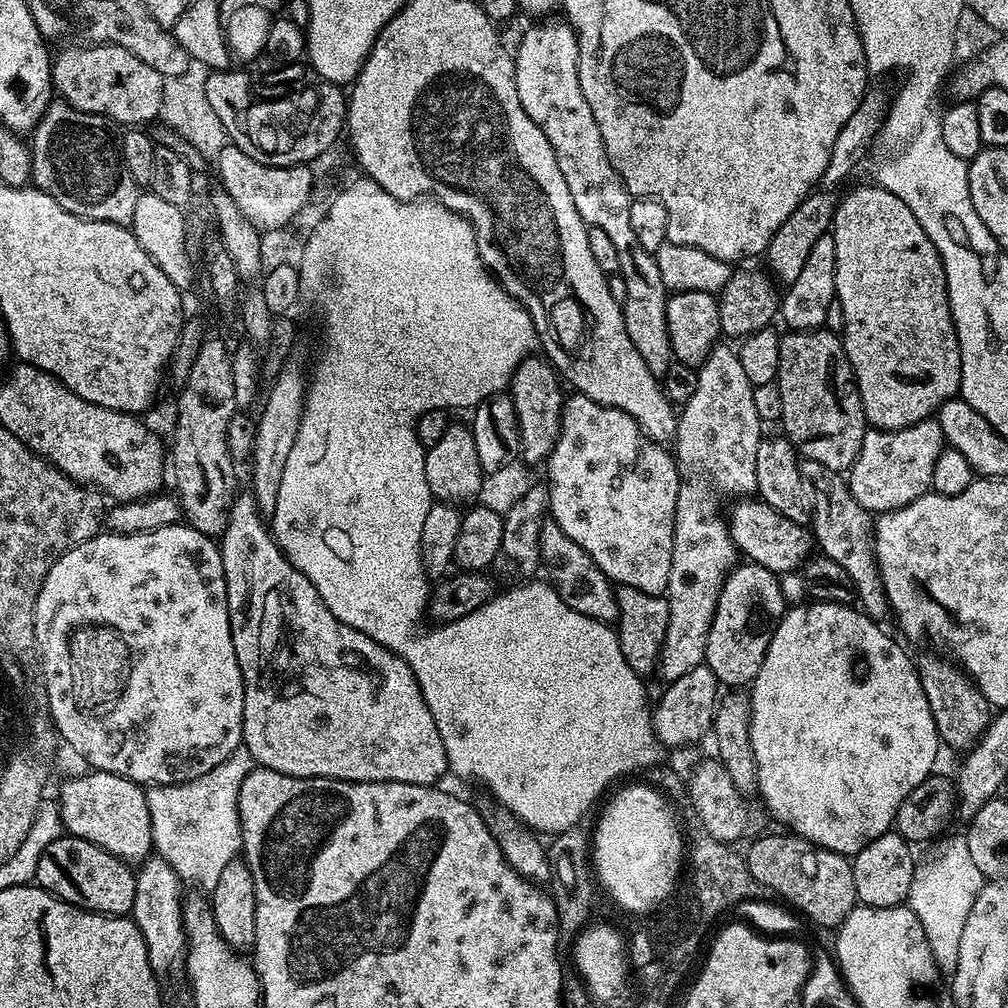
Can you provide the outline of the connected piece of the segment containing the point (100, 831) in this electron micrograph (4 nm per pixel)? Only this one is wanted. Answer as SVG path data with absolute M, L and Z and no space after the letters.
M88 770L85 776L76 776L61 786L58 807L63 831L67 835L77 836L86 842L94 842L99 848L114 854L120 860L140 862L153 851L152 822L148 809L148 797L145 789L134 783L133 780L127 780L124 776L115 776L113 772Z

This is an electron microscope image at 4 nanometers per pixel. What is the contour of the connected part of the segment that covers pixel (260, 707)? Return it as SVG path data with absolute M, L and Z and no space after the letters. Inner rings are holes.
M251 494L237 495L230 510L230 522L224 535L219 537L220 557L224 563L226 574L226 598L230 614L230 630L234 638L234 654L238 654L238 666L244 679L244 738L242 744L248 748L255 763L262 768L278 770L283 773L313 774L314 777L334 777L346 781L404 781L412 785L437 785L444 772L449 771L446 750L442 746L442 736L438 734L438 726L434 726L434 714L430 714L430 706L422 698L422 690L410 670L410 666L389 648L383 648L378 642L371 640L364 632L354 630L346 622L334 618L322 602L318 590L284 557L284 551L276 545L276 537L272 535L265 517L260 515L260 508Z

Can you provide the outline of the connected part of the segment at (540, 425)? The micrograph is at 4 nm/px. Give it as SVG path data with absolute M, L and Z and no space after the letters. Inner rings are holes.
M529 355L527 360L516 368L512 375L510 395L516 406L520 423L520 450L522 460L528 464L547 461L552 449L556 447L556 439L560 437L560 420L564 415L566 392L560 389L561 377L555 367L547 359L539 355Z

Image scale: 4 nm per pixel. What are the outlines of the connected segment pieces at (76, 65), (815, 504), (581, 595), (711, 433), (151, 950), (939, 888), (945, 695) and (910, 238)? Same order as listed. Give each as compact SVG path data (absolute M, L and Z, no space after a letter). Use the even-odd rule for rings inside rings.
M117 44L76 47L80 48L64 48L55 53L52 62L52 87L69 104L109 121L128 124L124 126L148 126L144 124L161 115L166 104L166 80L154 66L146 66L142 58Z
M804 460L800 472L810 485L814 495L810 500L812 508L812 524L810 531L814 544L823 555L828 556L850 578L856 587L858 604L863 611L873 618L888 616L890 609L884 593L884 583L880 577L880 568L876 565L876 549L874 547L874 516L867 512L848 491L848 481L843 475L813 460Z
M554 522L545 523L540 535L540 558L546 572L548 568L547 579L570 610L578 610L578 614L586 614L586 618L594 618L603 624L615 625L619 621L616 588L612 581L598 570L598 562L594 562L594 558L590 558L590 554L586 554L586 550Z
M728 342L717 343L712 353L706 358L706 362L701 364L698 369L698 391L695 392L694 398L690 398L688 404L683 405L682 411L678 416L676 425L676 434L674 437L674 455L678 461L679 467L682 469L683 480L678 494L678 502L676 503L676 525L674 526L674 554L670 558L670 582L666 599L668 601L668 609L670 610L670 622L666 626L666 638L664 639L664 648L660 651L660 663L658 665L658 676L664 679L664 682L671 682L682 678L682 674L690 674L690 670L694 670L698 665L704 663L704 655L706 654L706 638L710 634L710 626L712 619L716 613L716 603L720 597L720 591L724 585L724 579L728 577L729 572L736 567L738 563L738 545L732 540L732 535L728 532L729 522L716 509L716 500L712 497L712 484L720 492L725 492L728 496L736 496L732 498L748 498L756 492L756 483L758 482L758 446L762 439L760 427L762 421L758 414L757 407L754 406L754 394L752 393L753 384L750 378L746 376L745 370L742 368L740 361L740 353L735 347L724 344Z
M159 854L149 855L135 869L135 874L134 906L130 916L135 920L138 930L142 930L150 966L160 978L168 975L176 976L179 972L181 975L185 971L184 958L188 947L188 939L184 937L184 905L182 895L180 896L181 878L170 866L170 862L166 862Z
M963 835L950 837L933 860L925 864L923 861L917 867L906 904L922 922L924 932L928 935L928 944L932 947L932 957L941 969L956 967L962 928L966 926L966 918L970 918L974 898L978 898L980 888L985 883L985 874L970 855L970 846Z
M940 656L919 657L920 681L926 700L930 702L930 714L934 714L941 745L945 749L968 750L983 736L985 728L988 727L990 705L963 667L957 666L951 659L948 660L943 660Z
M871 187L846 193L836 206L830 229L836 251L836 298L838 312L840 308L844 315L844 352L856 378L864 417L871 427L902 430L935 417L947 400L957 399L962 358L940 251L902 198L885 188Z

